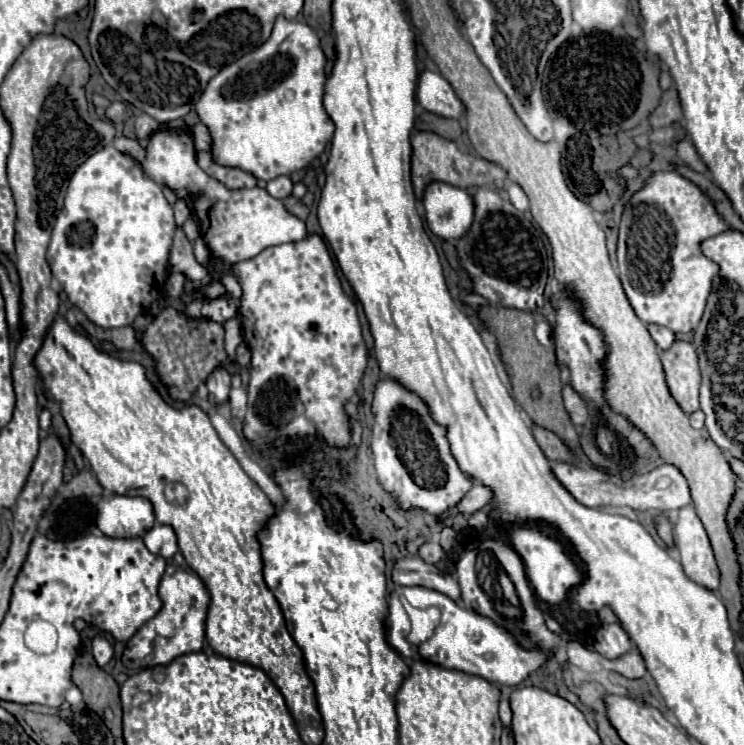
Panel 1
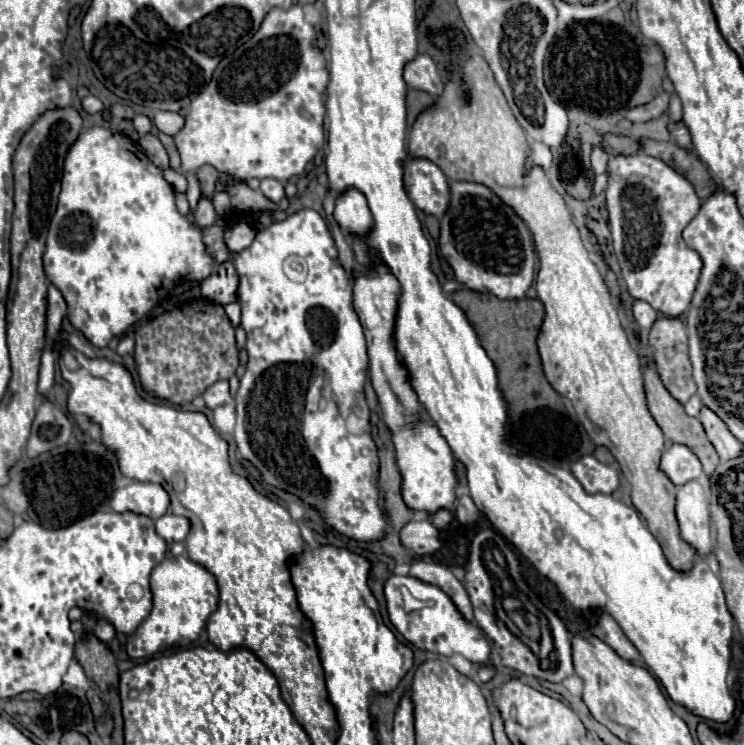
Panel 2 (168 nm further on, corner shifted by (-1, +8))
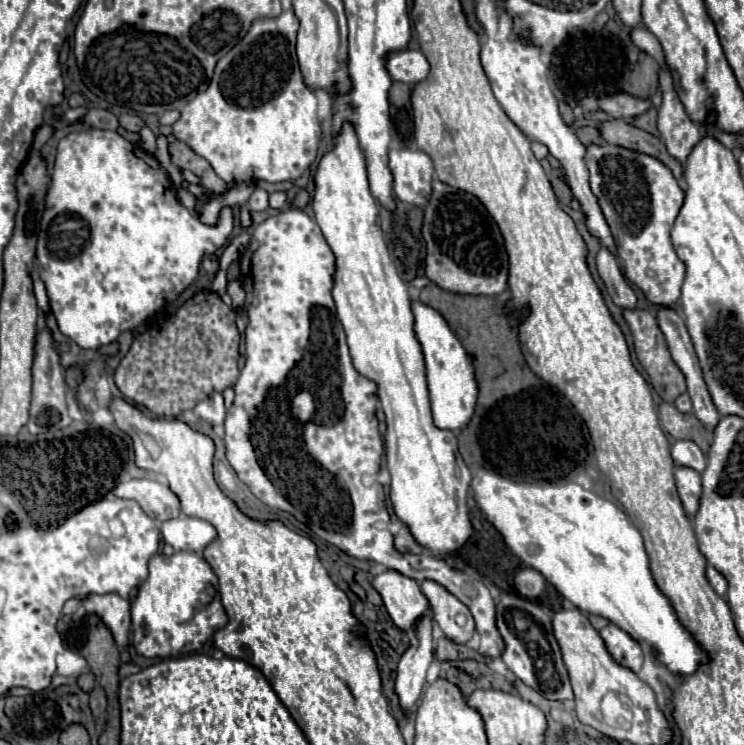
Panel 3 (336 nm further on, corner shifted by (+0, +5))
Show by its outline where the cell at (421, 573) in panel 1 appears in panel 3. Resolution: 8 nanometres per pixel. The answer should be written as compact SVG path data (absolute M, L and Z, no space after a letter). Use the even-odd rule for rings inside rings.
M424 581L422 593L426 595L432 617L438 623L438 627L444 631L444 635L454 643L470 641L474 633L474 619L470 609L434 581Z

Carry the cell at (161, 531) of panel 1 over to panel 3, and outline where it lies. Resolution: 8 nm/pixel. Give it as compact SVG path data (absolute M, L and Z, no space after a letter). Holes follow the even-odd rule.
M180 515L162 523L162 537L174 551L194 551L200 555L216 539L216 529L208 521Z

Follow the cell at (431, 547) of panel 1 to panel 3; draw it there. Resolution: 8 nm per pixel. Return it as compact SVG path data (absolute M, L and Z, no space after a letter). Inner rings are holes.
M402 527L398 531L398 535L394 537L394 547L400 551L400 553L422 553L424 549L414 541L414 537L410 535L410 531L406 527Z

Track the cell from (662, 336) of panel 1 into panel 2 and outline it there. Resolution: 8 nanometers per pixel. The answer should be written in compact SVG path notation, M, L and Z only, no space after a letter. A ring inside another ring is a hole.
M637 300L637 302L633 304L633 318L635 318L635 322L639 324L639 328L641 328L643 332L649 332L651 326L657 322L659 314L657 314L647 302Z

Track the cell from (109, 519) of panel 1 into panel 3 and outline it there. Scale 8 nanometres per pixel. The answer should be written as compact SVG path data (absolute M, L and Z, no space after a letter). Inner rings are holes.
M130 479L126 483L120 483L114 489L114 495L124 499L134 499L146 515L158 521L168 521L182 513L180 499L176 497L176 493L172 493L168 485L162 485L158 481Z

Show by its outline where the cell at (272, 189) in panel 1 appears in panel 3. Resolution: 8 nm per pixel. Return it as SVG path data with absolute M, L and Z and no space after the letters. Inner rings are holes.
M254 189L254 193L248 199L250 211L266 211L268 209L268 193L264 189Z

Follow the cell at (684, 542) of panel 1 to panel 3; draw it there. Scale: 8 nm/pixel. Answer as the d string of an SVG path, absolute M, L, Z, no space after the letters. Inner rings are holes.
M676 467L674 477L676 477L676 487L678 487L678 495L684 503L684 509L688 513L688 517L694 517L698 511L698 499L702 493L700 473L690 467Z

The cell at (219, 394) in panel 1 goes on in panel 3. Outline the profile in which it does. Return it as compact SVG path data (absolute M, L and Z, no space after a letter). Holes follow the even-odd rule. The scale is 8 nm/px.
M214 393L208 399L204 399L202 403L198 403L194 407L194 413L200 419L208 421L210 425L222 425L224 423L224 415L226 415L224 401L222 401L222 393Z

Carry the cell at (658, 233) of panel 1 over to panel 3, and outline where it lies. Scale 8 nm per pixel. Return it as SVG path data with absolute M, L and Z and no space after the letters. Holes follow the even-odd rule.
M606 141L586 145L586 167L590 173L590 189L614 235L624 275L646 293L652 305L668 307L676 303L686 265L672 247L670 229L682 207L684 191L672 171L650 155Z

